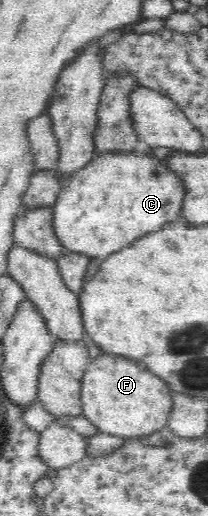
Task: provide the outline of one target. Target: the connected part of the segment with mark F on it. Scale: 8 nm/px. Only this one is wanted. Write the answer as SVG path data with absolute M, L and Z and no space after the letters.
M100 354L85 366L81 378L83 415L101 433L134 439L150 435L167 425L172 410L172 391L158 376L154 376L142 362L116 354Z

